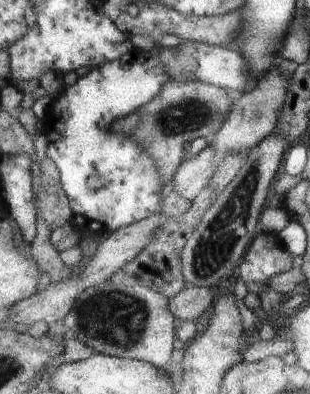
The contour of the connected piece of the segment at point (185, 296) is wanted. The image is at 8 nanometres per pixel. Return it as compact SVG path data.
M189 286L175 297L170 298L170 310L176 317L177 322L195 322L207 309L209 305L215 304L215 296L211 288L198 288Z

